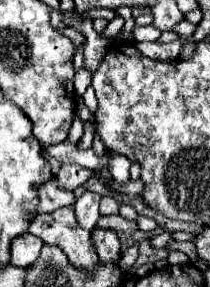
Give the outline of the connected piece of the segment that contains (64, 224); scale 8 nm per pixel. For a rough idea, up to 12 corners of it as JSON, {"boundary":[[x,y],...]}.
{"boundary":[[71,207],[37,215],[27,231],[59,245],[75,267],[99,263]]}

